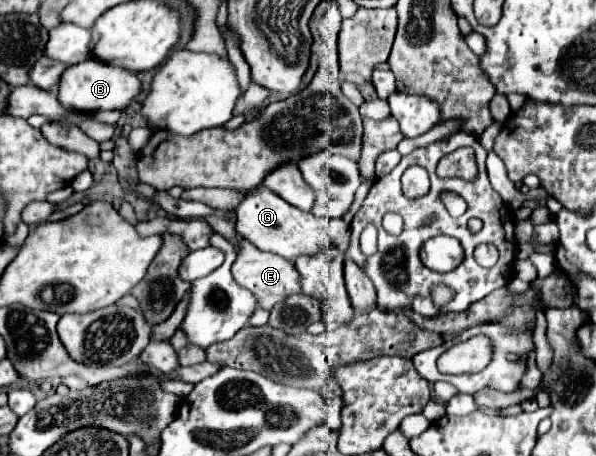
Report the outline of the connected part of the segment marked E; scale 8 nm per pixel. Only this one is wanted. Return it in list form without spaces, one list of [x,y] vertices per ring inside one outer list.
[[[238,238],[238,246],[240,246],[240,252],[238,252],[238,258],[236,258],[234,268],[232,268],[234,280],[242,288],[250,290],[254,294],[254,298],[258,298],[260,308],[270,310],[276,302],[282,302],[282,298],[300,292],[298,272],[294,270],[294,264],[290,260],[276,256],[276,254],[270,254],[270,252],[262,252],[254,244],[246,242],[244,238]]]

